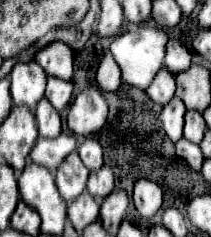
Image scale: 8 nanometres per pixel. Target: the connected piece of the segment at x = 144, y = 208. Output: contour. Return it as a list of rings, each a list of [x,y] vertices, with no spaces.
[[[140,178],[134,184],[132,202],[142,218],[152,218],[162,208],[162,188],[146,178]]]

